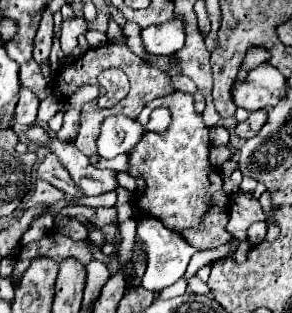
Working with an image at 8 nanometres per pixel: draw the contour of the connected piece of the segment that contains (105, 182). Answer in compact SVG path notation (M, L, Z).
M36 125L28 129L28 139L40 147L50 147L50 151L58 155L58 159L64 163L64 167L68 167L72 179L78 183L84 195L102 195L118 187L116 171L92 167L88 163L88 157L80 153L74 143L62 143L58 139L50 139L48 133Z

